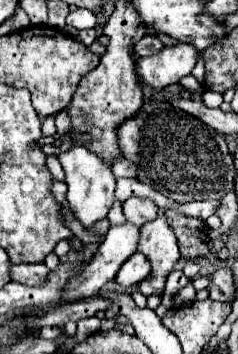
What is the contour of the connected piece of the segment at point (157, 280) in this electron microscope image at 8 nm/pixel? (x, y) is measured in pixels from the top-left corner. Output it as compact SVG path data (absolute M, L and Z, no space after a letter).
M158 214L156 220L146 222L140 228L140 246L138 246L138 250L152 264L152 274L144 282L140 282L138 290L144 296L162 294L166 276L172 272L174 264L180 260L178 240L176 240L176 234L174 234L166 214Z

